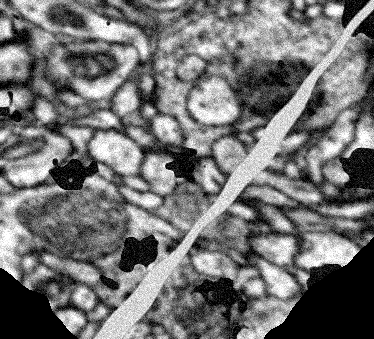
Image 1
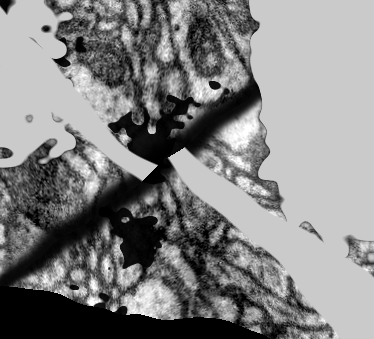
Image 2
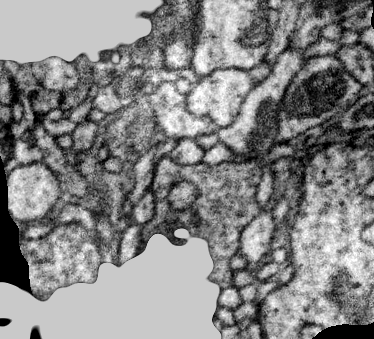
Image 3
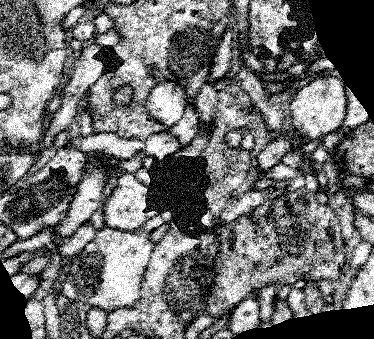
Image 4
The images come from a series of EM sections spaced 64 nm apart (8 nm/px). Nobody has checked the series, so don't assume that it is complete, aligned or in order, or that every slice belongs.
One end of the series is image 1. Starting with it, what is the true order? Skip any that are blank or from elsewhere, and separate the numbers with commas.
1, 2, 4, 3

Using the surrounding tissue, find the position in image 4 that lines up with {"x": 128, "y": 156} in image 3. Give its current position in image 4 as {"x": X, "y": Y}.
{"x": 222, "y": 144}

